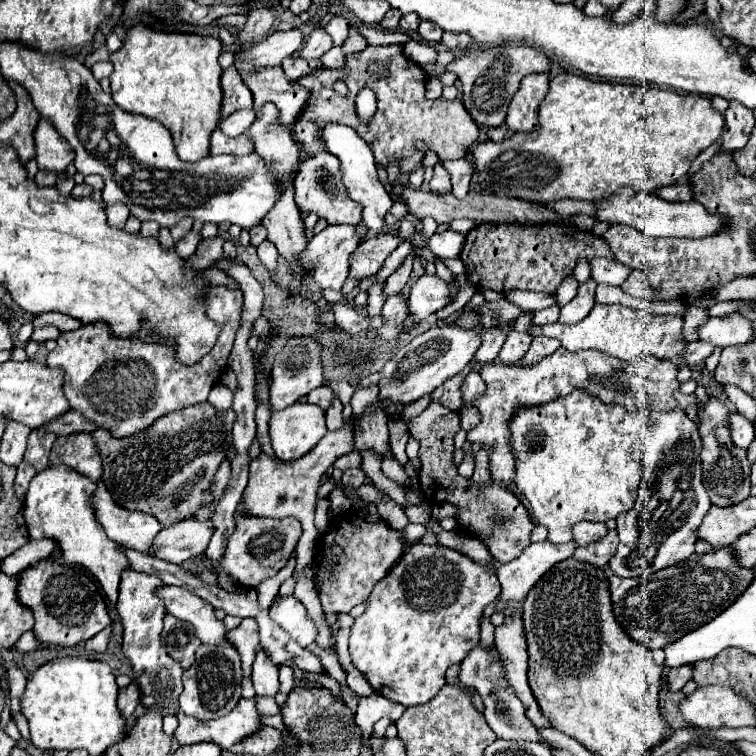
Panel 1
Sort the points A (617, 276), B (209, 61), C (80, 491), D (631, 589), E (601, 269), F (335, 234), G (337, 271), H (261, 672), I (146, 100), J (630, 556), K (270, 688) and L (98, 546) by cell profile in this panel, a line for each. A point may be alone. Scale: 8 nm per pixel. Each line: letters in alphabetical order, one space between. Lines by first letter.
A E
B I
C L
D
F G
H K
J

